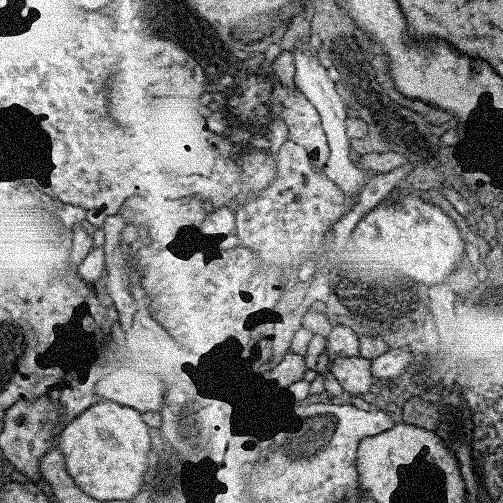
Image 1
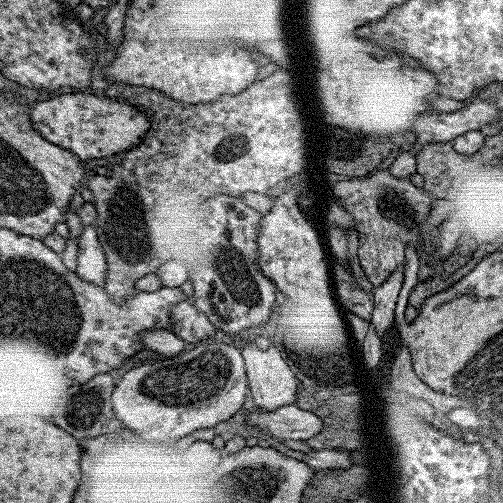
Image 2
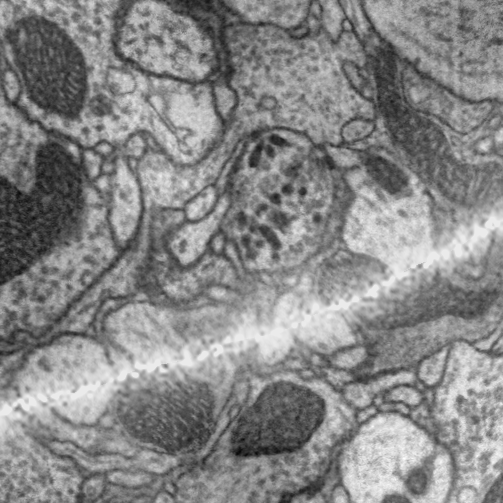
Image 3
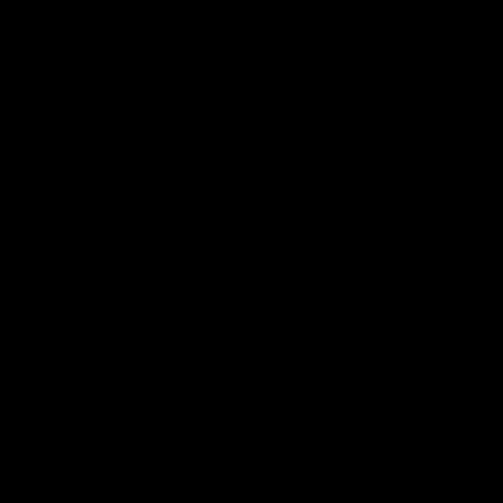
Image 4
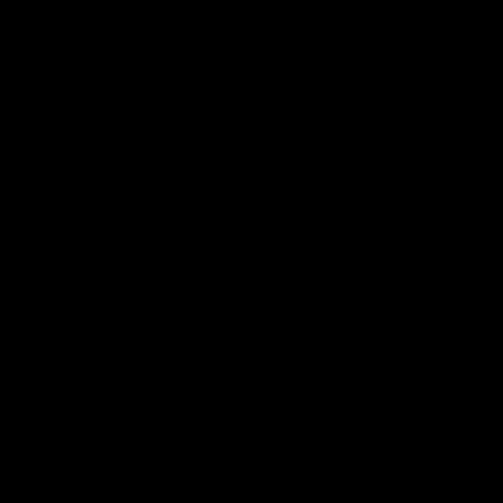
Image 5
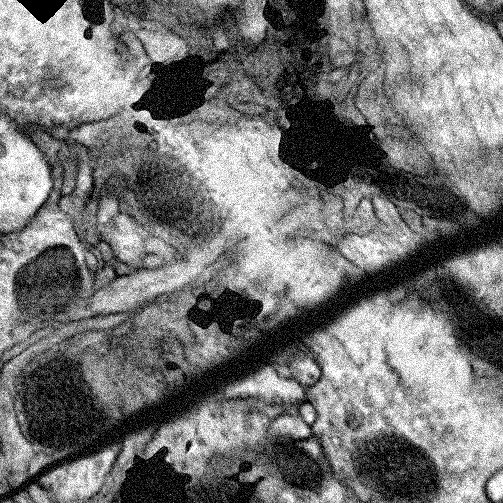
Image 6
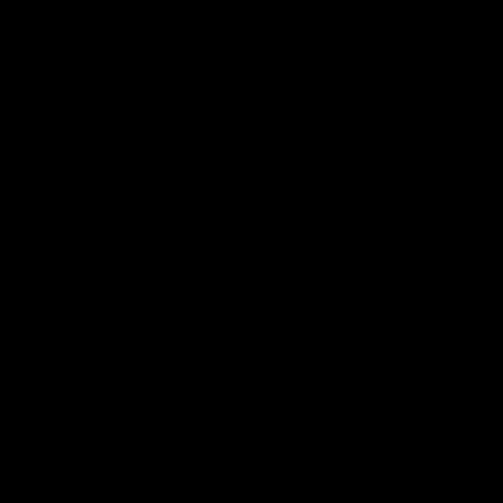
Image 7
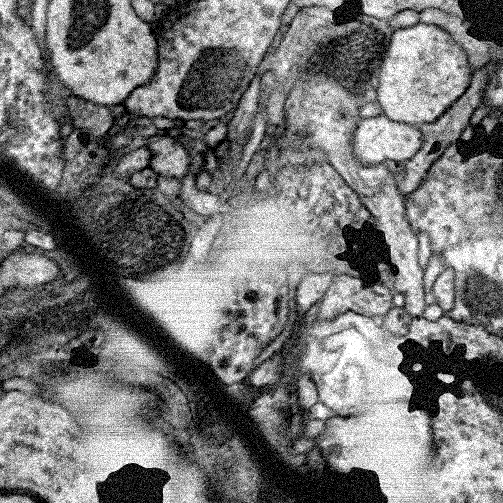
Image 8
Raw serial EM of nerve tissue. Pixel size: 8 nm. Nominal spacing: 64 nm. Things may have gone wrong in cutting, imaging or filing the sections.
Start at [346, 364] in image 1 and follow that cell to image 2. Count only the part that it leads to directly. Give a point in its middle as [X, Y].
[272, 383]

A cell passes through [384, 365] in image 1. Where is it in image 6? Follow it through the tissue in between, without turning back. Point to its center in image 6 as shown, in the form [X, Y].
[107, 205]

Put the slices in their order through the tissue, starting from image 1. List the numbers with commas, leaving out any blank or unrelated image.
1, 8, 6, 3, 2

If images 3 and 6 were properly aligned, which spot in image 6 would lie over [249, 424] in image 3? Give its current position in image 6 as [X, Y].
[41, 317]

